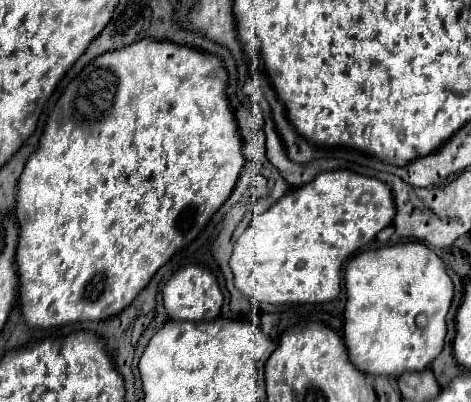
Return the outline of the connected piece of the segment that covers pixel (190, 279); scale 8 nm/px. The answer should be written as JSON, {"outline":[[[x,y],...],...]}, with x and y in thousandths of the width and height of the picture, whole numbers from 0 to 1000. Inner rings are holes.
{"outline":[[[397,659],[367,679],[367,689],[346,714],[346,754],[355,769],[355,784],[363,794],[389,794],[389,799],[444,799],[456,794],[473,759],[473,729],[465,719],[465,704],[456,684],[444,669],[431,669],[423,659]]]}

